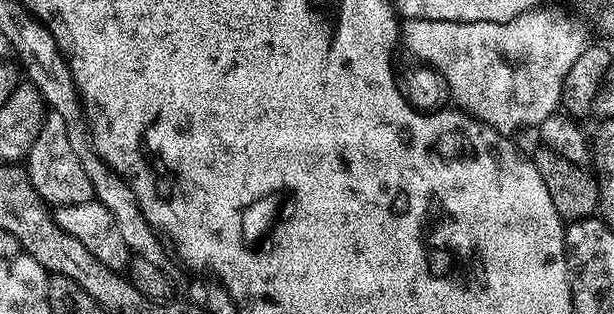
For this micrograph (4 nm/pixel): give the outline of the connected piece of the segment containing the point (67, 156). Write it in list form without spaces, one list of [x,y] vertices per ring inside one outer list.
[[[50,111],[43,118],[40,133],[36,133],[36,141],[32,141],[32,149],[27,153],[24,166],[36,193],[48,205],[55,208],[64,205],[80,205],[94,199],[92,181],[88,181],[88,173],[84,173],[84,165],[80,165],[80,157],[76,157],[72,145],[68,141],[68,128],[64,125],[64,117],[60,113]]]

